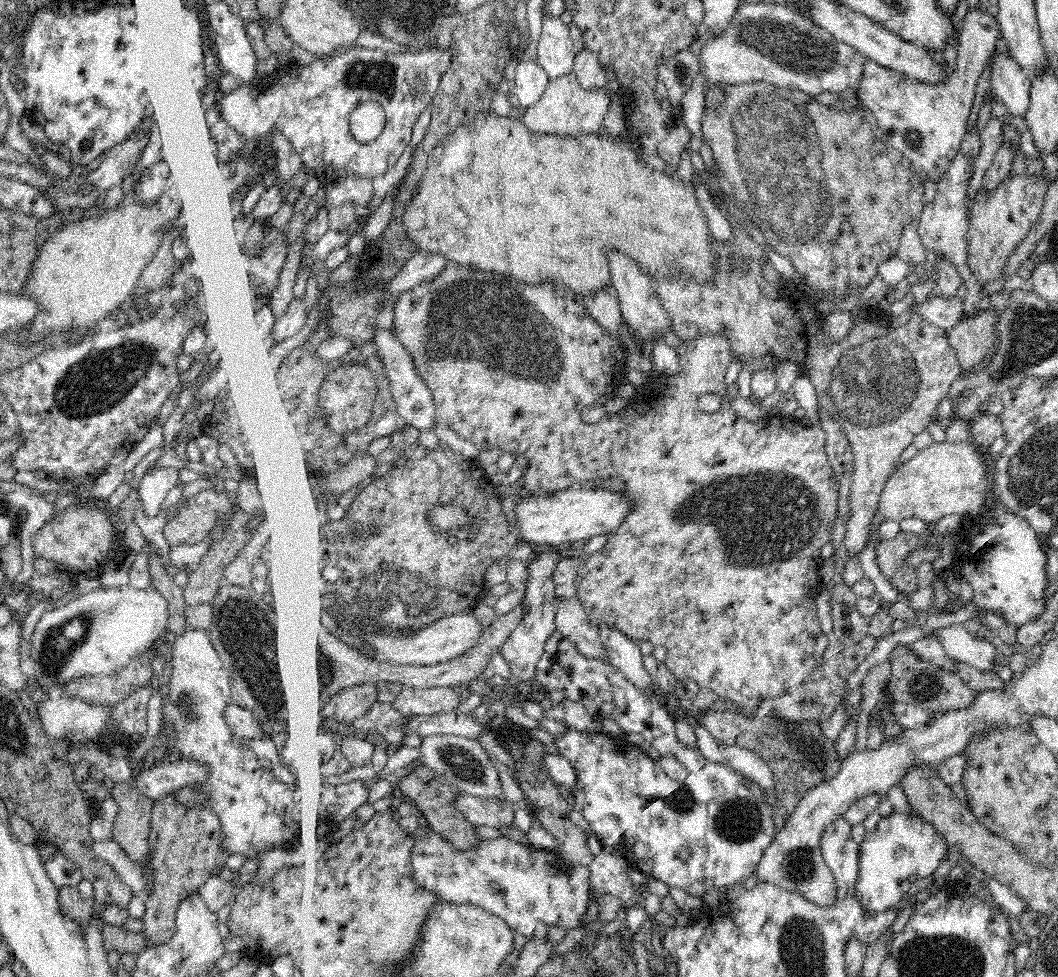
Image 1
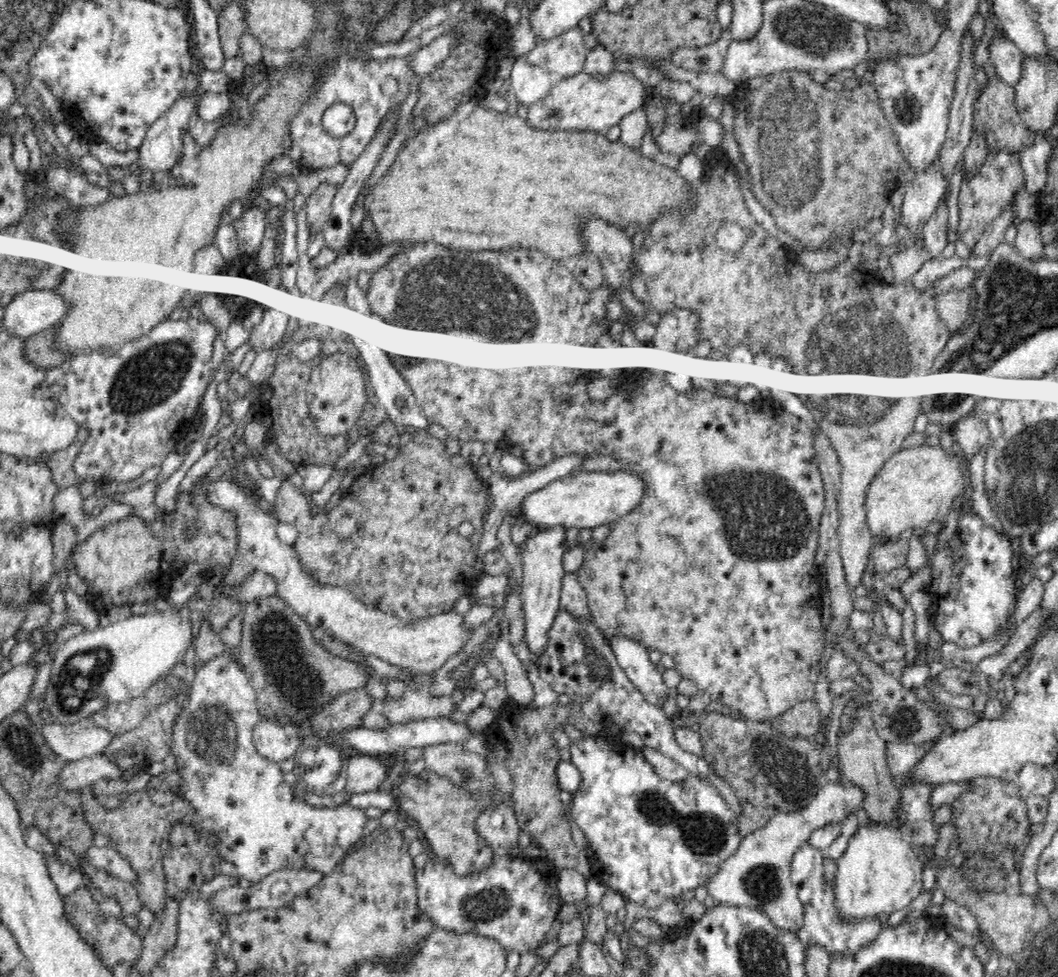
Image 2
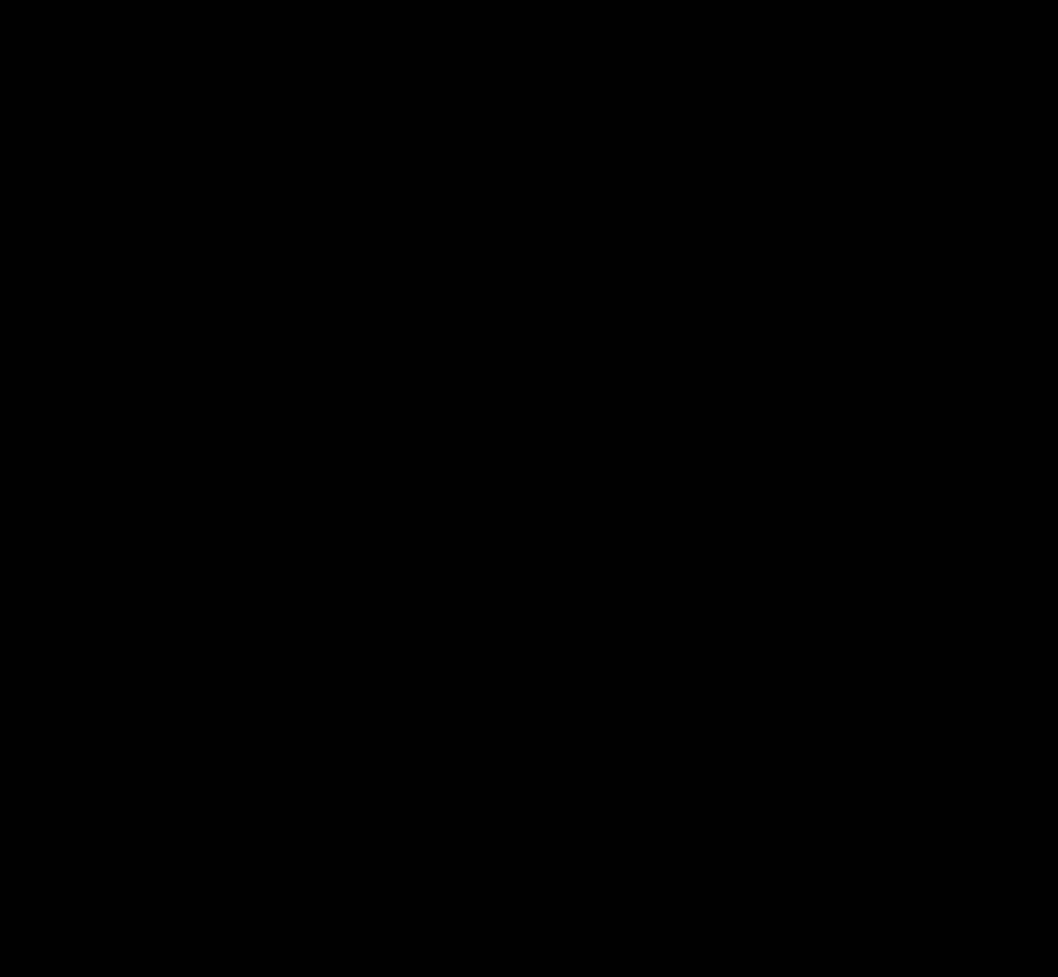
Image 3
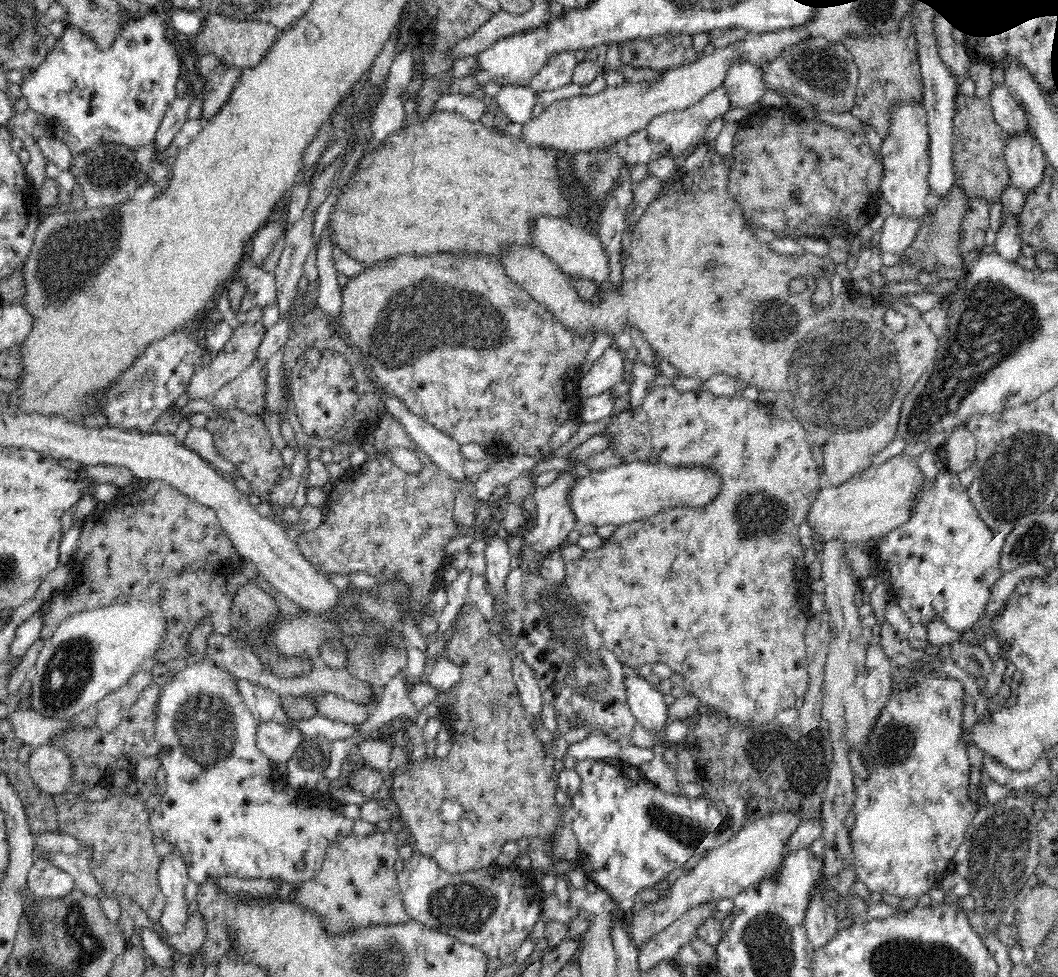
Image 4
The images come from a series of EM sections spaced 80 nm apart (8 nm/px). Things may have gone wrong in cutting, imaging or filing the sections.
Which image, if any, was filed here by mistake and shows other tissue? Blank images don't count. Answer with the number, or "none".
none

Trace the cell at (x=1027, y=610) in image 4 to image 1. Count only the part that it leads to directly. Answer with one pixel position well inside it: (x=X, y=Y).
(x=1053, y=684)

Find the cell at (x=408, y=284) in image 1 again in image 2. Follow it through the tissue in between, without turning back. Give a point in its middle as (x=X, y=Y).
(x=313, y=282)

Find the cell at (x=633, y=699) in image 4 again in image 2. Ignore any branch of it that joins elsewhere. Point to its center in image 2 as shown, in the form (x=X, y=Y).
(x=634, y=659)

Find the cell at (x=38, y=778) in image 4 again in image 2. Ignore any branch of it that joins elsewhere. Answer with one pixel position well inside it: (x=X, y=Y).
(x=76, y=776)

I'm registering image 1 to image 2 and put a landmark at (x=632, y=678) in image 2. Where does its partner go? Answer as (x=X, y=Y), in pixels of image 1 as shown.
(x=627, y=680)

